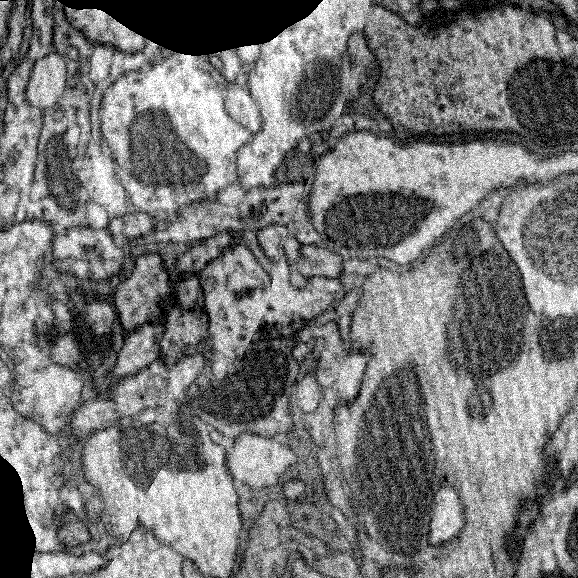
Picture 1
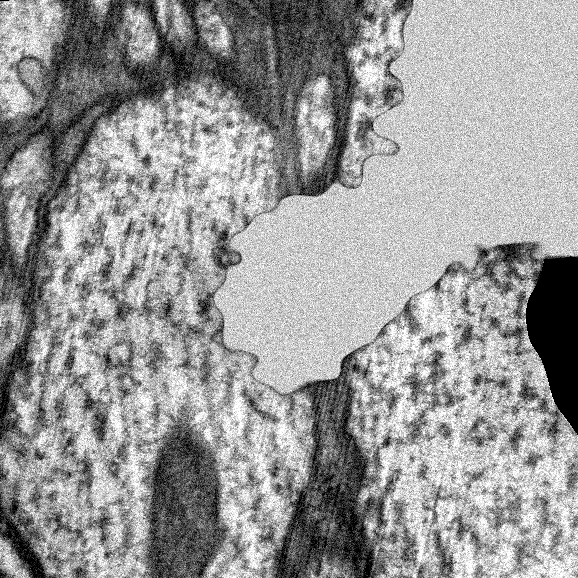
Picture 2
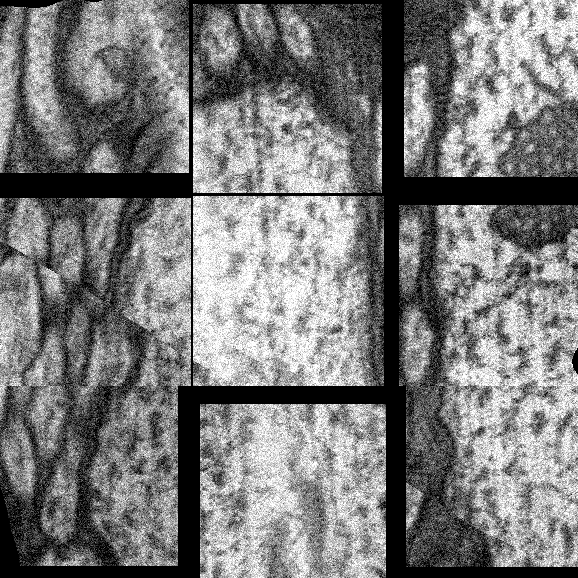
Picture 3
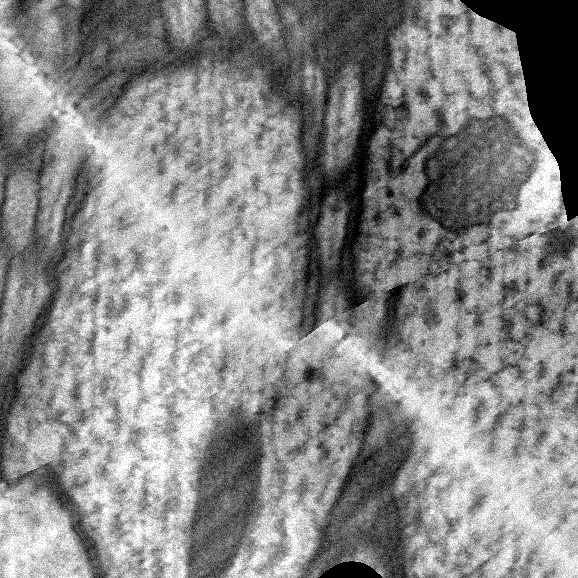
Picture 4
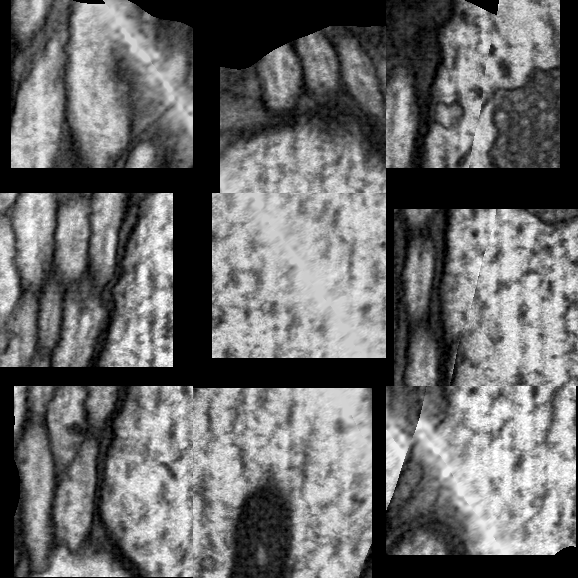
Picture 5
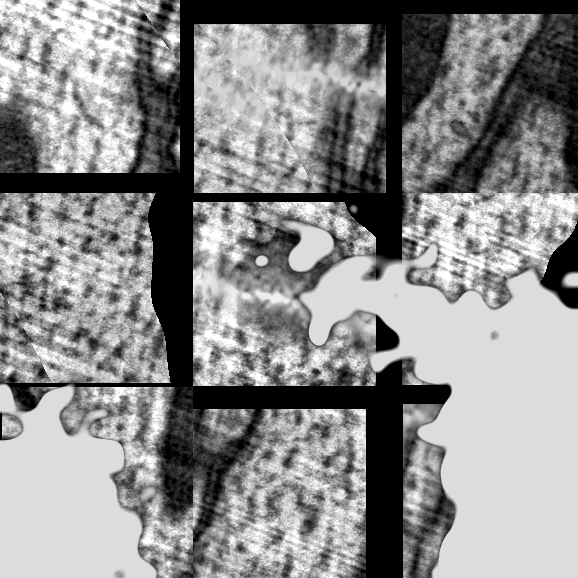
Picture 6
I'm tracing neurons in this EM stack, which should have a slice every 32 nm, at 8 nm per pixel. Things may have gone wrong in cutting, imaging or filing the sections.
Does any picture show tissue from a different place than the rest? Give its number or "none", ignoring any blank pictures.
1

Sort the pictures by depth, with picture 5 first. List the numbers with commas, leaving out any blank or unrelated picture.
5, 4, 3, 2, 6

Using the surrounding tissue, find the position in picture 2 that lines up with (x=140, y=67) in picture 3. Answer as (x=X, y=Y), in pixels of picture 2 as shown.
(x=54, y=79)

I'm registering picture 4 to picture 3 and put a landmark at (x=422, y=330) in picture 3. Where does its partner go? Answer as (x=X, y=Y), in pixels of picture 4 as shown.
(x=339, y=300)

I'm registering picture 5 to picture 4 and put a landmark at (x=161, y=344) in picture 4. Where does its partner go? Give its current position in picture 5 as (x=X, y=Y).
(x=259, y=353)

